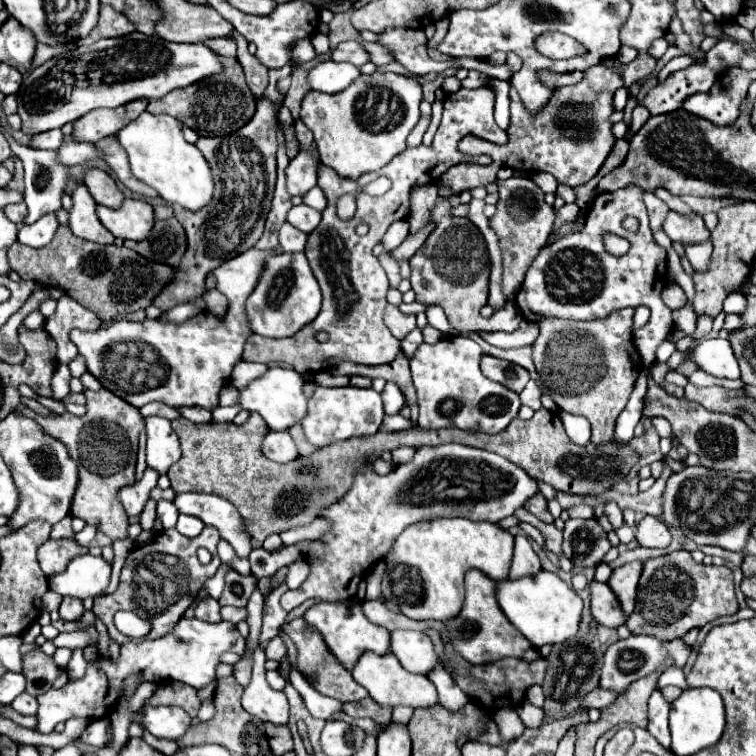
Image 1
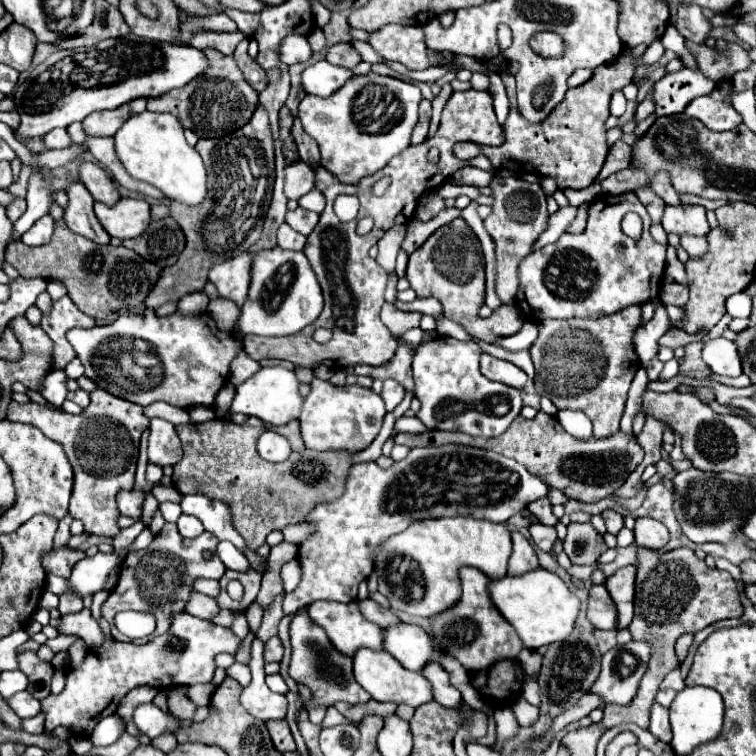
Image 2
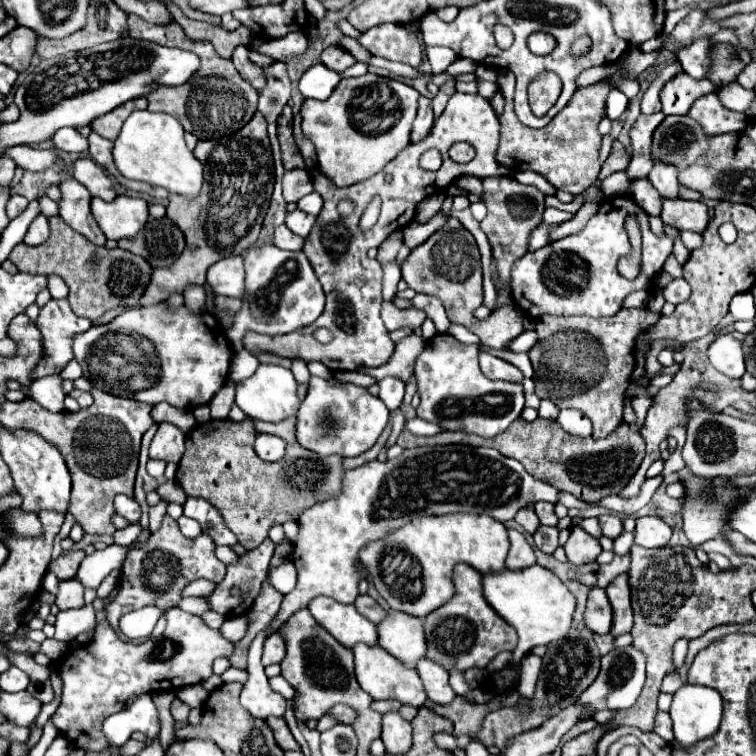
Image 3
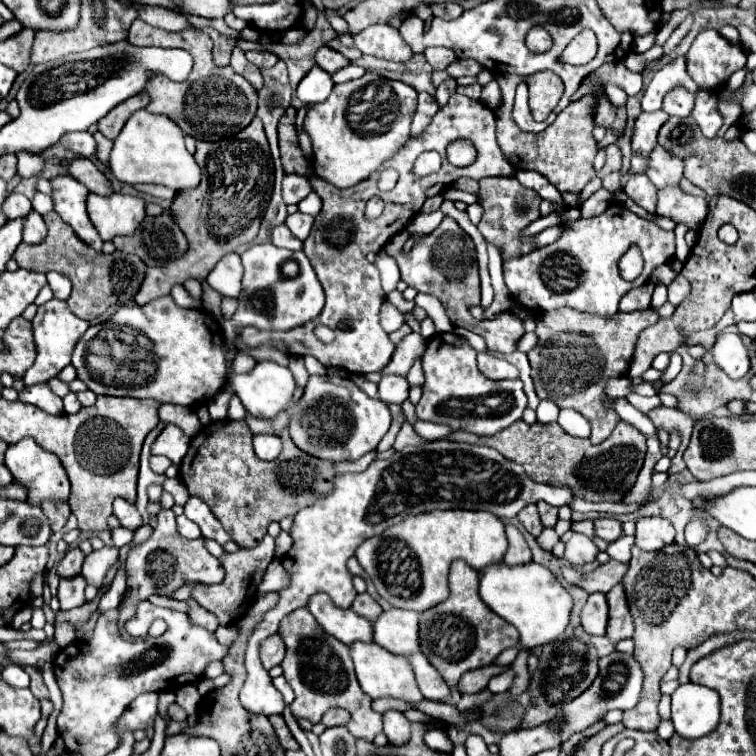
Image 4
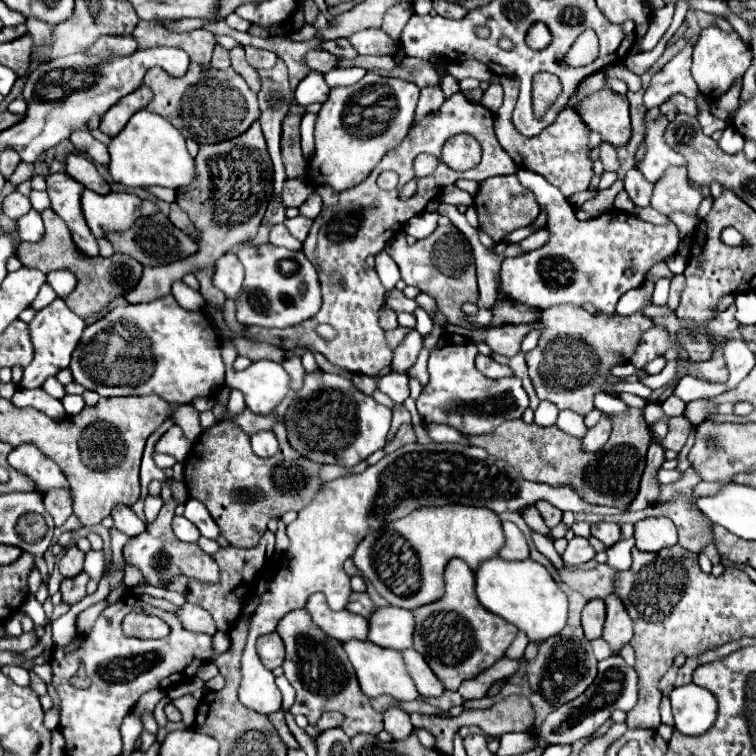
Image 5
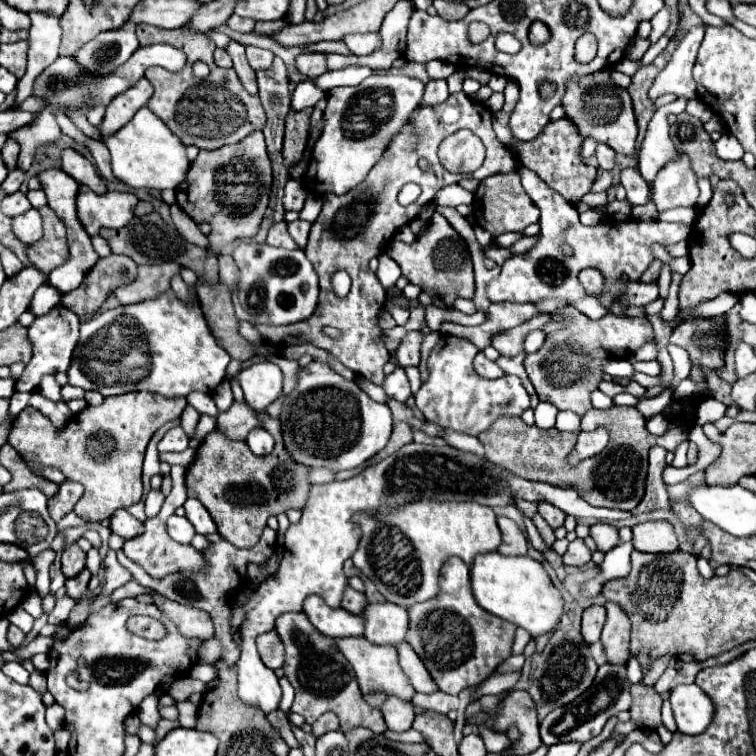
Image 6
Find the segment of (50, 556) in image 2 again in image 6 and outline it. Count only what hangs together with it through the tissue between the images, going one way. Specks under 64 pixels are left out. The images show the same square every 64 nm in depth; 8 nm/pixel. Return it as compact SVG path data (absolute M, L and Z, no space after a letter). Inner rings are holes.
M70 544L64 548L62 554L62 572L66 578L72 578L76 574L80 574L86 566L86 552L82 552L78 548L78 544Z

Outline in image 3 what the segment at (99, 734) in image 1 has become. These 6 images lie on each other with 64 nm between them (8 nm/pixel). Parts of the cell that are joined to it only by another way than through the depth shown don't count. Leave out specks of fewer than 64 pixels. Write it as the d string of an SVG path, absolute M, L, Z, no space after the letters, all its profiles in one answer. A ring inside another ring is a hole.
M142 694L126 710L112 714L112 718L104 722L104 734L108 736L112 746L122 746L136 730L144 732L148 740L152 740L160 732L158 710L150 694Z

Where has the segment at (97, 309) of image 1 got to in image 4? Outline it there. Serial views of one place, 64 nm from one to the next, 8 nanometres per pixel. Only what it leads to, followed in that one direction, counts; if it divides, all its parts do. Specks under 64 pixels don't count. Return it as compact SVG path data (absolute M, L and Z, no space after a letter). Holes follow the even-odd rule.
M56 212L44 214L44 222L48 226L48 236L44 238L44 242L34 244L34 246L22 242L16 248L14 260L18 262L20 268L36 270L36 272L56 270L56 272L68 276L72 280L72 294L66 300L68 308L76 316L80 316L82 320L88 320L88 322L94 320L96 316L100 316L102 312L106 312L116 302L118 304L132 302L134 294L138 292L138 288L144 280L144 272L146 272L146 266L144 266L144 262L140 262L140 258L136 258L134 254L118 252L118 250L110 256L106 256L102 252L94 252L90 246L80 242L80 238L76 238L72 228Z

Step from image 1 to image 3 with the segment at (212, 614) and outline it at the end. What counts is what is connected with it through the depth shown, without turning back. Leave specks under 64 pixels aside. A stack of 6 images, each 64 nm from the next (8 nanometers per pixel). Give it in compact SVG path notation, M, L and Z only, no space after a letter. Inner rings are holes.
M182 598L182 600L178 602L178 608L184 610L184 612L192 612L192 614L196 614L196 616L204 614L206 610L210 610L208 602L204 602L202 598Z

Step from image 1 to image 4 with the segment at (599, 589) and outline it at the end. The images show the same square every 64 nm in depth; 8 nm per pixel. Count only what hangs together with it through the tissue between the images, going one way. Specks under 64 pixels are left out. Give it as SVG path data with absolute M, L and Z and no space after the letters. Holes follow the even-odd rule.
M596 592L590 594L586 606L582 608L582 626L590 636L604 636L606 624L608 624L608 604L606 596Z

